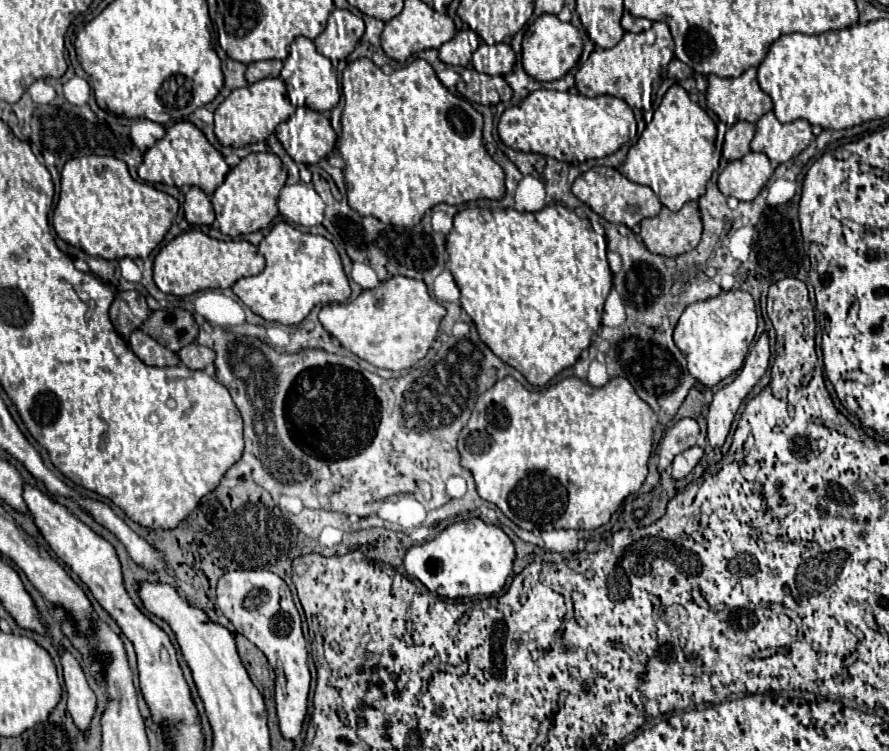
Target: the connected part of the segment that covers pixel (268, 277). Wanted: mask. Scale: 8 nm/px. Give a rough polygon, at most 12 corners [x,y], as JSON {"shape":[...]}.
{"shape":[[278,222],[264,272],[232,292],[264,320],[294,326],[346,302],[334,244]]}

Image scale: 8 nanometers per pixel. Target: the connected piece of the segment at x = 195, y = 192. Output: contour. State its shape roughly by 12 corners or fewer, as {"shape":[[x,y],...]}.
{"shape":[[196,186],[186,194],[190,226],[214,222],[210,198]]}

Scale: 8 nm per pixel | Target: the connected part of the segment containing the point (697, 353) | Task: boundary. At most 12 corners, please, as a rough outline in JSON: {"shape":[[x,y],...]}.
{"shape":[[752,296],[690,304],[674,328],[688,372],[716,386],[754,342]]}

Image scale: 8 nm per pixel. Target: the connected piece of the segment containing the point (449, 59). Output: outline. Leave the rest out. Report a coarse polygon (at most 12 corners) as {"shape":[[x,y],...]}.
{"shape":[[462,29],[438,50],[448,66],[468,66],[480,39]]}

